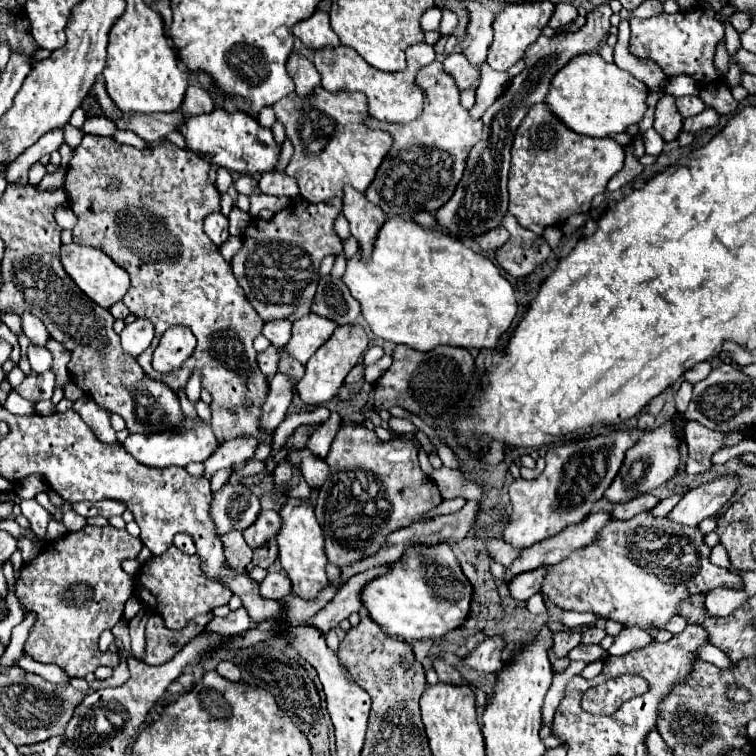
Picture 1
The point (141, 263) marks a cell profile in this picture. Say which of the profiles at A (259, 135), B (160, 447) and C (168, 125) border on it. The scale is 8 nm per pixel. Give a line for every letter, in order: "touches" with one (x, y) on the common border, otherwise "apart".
A: touches (198, 155)
B: touches (214, 432)
C: touches (156, 142)

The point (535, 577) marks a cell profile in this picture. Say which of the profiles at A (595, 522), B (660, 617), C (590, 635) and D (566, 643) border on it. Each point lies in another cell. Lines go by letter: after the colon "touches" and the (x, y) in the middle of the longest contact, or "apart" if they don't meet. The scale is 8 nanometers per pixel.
A: touches (526, 572)
B: touches (541, 579)
C: apart
D: apart

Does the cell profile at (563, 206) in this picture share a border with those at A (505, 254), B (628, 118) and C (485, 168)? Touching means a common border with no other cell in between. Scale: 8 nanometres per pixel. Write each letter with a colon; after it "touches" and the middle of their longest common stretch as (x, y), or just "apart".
A: touches (522, 225)
B: touches (568, 128)
C: touches (510, 152)

